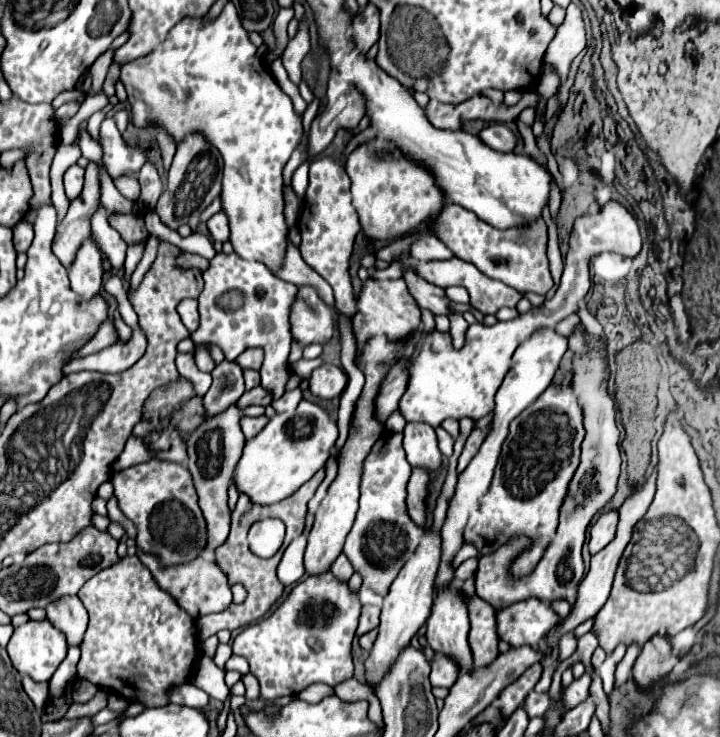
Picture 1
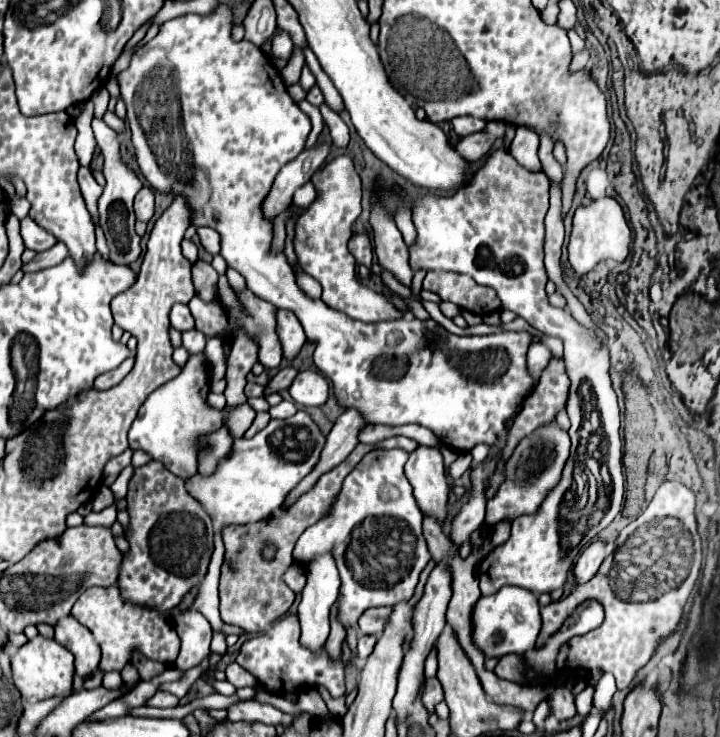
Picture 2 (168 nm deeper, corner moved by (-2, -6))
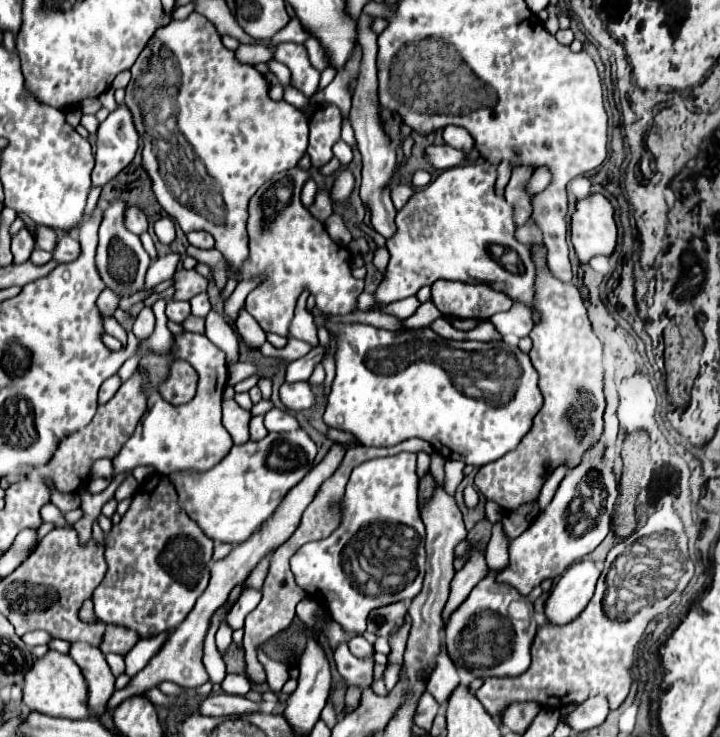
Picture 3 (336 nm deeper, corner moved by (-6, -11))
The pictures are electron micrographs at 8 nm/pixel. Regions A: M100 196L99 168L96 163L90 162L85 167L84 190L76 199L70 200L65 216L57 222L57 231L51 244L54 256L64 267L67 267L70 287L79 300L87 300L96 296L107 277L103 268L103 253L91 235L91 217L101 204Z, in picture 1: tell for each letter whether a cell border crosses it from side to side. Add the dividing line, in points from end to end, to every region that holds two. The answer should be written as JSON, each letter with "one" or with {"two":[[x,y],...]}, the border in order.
{"A":{"two":[[90,235],[79,245],[68,268]]}}

